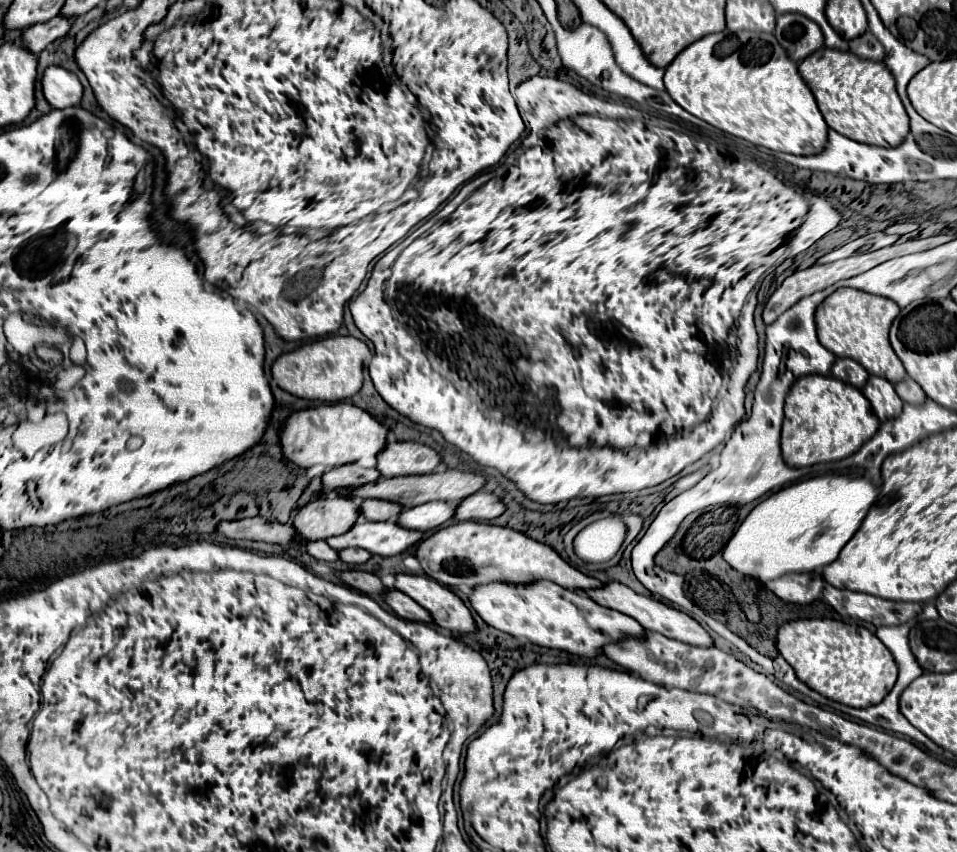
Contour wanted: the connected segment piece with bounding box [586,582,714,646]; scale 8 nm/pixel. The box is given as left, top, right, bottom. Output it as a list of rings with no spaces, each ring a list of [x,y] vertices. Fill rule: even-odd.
[[[610,582],[606,584],[604,588],[596,588],[596,590],[588,590],[586,592],[590,598],[594,598],[594,602],[606,606],[606,608],[612,608],[612,610],[618,610],[622,614],[628,614],[632,616],[634,620],[638,620],[648,632],[658,632],[658,634],[664,634],[668,638],[674,638],[674,640],[680,640],[680,642],[686,642],[686,644],[692,644],[692,646],[714,646],[714,640],[712,636],[692,618],[688,616],[686,612],[678,610],[678,608],[672,608],[672,606],[666,606],[658,600],[652,600],[648,596],[642,596],[642,594],[636,594],[634,590],[630,590],[628,586],[620,584],[620,582]]]

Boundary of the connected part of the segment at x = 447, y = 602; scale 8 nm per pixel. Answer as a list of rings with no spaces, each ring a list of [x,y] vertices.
[[[398,574],[394,588],[418,600],[418,604],[432,614],[434,622],[440,628],[458,634],[474,634],[478,630],[466,604],[440,582],[428,576]]]

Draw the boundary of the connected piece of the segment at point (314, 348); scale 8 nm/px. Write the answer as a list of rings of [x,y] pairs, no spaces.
[[[326,336],[278,356],[272,364],[272,378],[282,390],[298,398],[340,402],[354,396],[362,388],[362,368],[368,354],[370,350],[366,342],[354,336]]]

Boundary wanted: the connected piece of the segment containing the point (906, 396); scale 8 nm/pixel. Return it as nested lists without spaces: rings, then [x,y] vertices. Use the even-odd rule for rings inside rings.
[[[906,376],[904,380],[900,380],[894,388],[896,388],[898,396],[900,396],[904,402],[908,402],[908,404],[922,404],[922,402],[926,400],[926,394],[924,394],[924,390],[920,388],[920,384],[916,384],[910,376]]]

